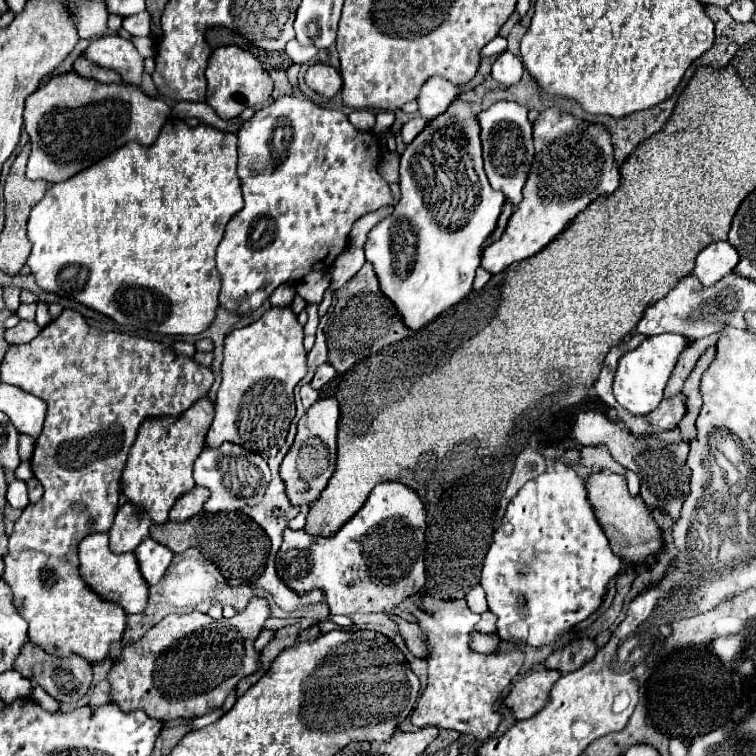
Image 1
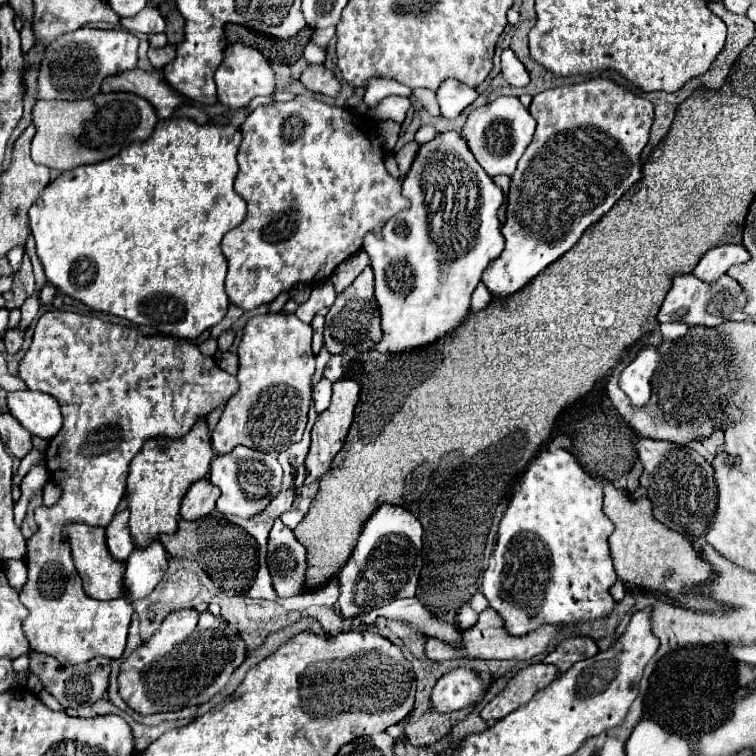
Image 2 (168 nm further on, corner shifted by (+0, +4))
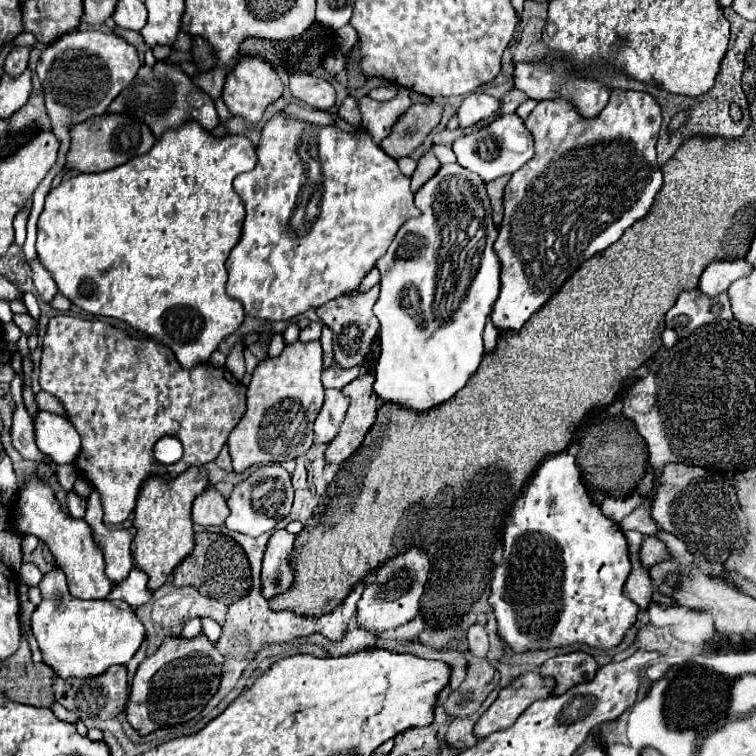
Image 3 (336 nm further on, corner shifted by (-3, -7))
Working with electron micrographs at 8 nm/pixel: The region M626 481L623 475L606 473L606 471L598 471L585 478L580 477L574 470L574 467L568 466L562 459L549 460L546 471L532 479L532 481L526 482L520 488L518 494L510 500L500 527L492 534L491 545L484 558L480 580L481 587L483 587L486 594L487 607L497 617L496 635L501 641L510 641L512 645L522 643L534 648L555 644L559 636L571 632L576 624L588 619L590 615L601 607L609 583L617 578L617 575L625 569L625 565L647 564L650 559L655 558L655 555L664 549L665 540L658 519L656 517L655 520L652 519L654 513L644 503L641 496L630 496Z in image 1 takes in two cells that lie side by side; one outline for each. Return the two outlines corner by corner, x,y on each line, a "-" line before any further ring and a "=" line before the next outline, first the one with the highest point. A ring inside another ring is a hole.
562,459
549,460
546,471
544,471
542,475
538,475
538,477
532,479
532,481
526,482
526,484
520,488
518,494
516,494
516,496
510,500
510,503
508,503
500,527
492,534
491,545
484,558
480,580
481,587
483,587
486,594
487,607
490,612
494,613
497,617
496,635
501,641
510,641
512,645
522,643
534,648
555,644
559,636
571,632
576,624
588,619
590,615
601,607
609,583
615,580
617,575
625,569
624,562
620,560
620,557
617,557
617,555
612,553
609,539
606,537
606,534
604,534
602,526
598,523
598,519
596,519
594,507
592,507
590,498
588,498
586,484
587,479
578,476
578,473
576,473
573,466
568,466
568,464
563,462
=
598,471
585,478
587,479
588,498
594,507
598,523
609,539
612,553
620,557
626,566
647,564
650,559
655,558
655,555
660,553
665,546
663,531
661,531
658,519
656,517
655,520
652,519
654,513
644,503
642,497
630,496
624,476

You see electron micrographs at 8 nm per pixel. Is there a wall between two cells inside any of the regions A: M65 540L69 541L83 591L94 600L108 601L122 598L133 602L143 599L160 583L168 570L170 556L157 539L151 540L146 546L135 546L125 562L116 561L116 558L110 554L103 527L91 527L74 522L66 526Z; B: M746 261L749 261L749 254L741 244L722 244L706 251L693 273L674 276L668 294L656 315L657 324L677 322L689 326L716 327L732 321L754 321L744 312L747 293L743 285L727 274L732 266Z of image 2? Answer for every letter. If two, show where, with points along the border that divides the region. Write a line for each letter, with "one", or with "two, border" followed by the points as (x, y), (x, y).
A: two, border (125, 562), (124, 585), (129, 599)
B: two, border (692, 273), (704, 282), (709, 283), (726, 274)

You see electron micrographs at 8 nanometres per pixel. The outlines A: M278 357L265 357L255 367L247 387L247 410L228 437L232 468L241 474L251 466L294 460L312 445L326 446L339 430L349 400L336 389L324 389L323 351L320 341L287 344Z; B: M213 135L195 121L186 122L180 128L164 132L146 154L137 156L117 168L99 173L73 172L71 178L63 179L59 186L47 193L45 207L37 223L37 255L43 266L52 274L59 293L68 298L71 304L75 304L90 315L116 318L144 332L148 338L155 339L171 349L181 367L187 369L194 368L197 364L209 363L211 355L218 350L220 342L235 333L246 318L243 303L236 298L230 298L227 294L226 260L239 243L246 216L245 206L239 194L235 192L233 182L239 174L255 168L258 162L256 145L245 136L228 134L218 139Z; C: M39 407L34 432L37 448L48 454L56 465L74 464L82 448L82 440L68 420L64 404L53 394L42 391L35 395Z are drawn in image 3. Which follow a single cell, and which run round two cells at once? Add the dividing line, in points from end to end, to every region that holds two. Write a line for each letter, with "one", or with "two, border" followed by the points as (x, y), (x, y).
A: two, border (325, 389), (323, 393), (323, 406), (313, 423), (314, 444)
B: one
C: two, border (40, 411), (51, 411), (67, 418)

